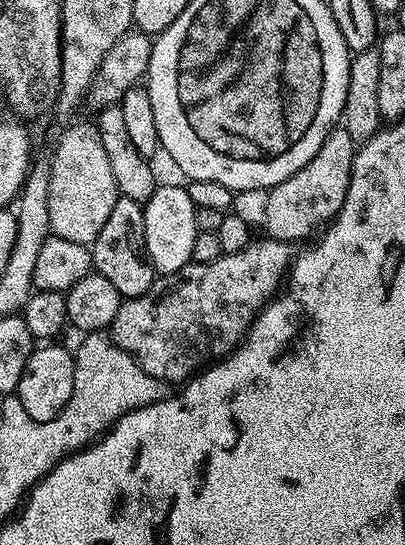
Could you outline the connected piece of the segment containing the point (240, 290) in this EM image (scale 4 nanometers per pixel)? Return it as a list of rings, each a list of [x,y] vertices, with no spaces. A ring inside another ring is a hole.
[[[252,239],[245,250],[228,252],[208,264],[192,262],[181,270],[160,275],[148,292],[124,299],[109,329],[112,342],[128,352],[146,372],[153,374],[153,378],[166,380],[171,386],[190,380],[246,336],[255,316],[284,283],[297,255],[296,245],[286,240],[262,239]]]

